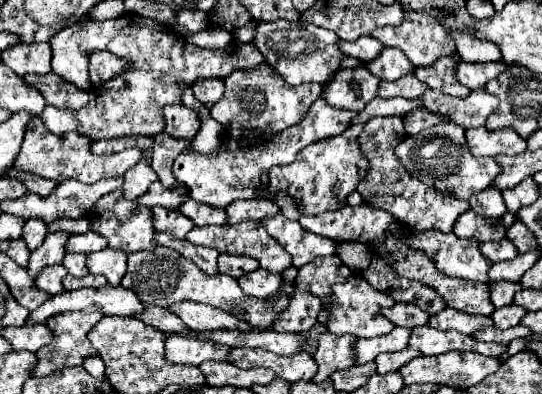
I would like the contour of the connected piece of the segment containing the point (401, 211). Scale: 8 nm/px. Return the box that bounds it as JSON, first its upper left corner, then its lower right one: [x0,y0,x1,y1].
[358,117,470,233]

